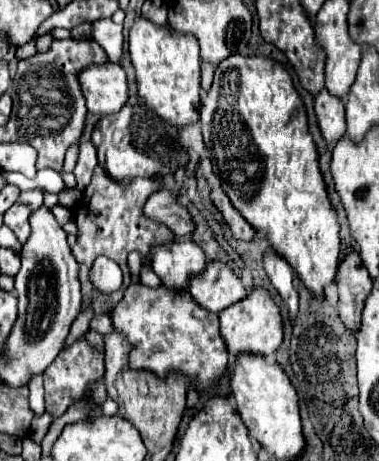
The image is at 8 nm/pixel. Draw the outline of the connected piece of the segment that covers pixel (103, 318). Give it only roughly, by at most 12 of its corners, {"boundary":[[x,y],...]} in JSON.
{"boundary":[[111,313],[94,317],[90,329],[100,334],[113,330]]}

